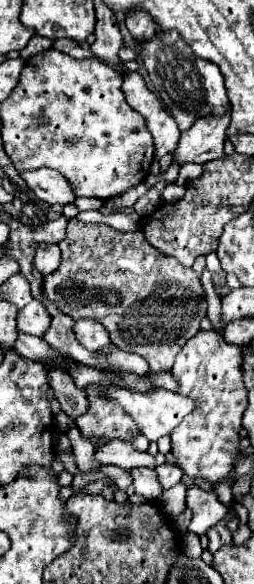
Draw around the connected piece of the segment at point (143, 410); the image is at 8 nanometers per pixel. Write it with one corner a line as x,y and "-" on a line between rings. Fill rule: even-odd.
100,387
100,395
106,399
114,399
122,405
122,409
136,421
142,433
150,441
158,441
162,435
170,435
170,431
180,425
180,421
194,409
194,401
188,397
180,397
178,393
170,393
166,389
150,389
150,393
140,393
124,387

